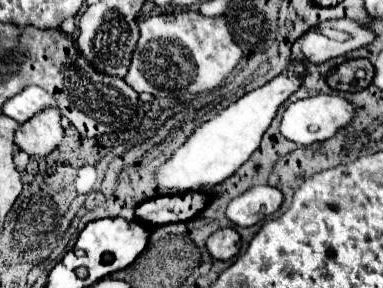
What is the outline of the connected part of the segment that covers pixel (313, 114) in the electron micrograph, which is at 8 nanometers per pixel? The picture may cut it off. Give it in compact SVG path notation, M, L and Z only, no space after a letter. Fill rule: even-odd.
M319 94L313 98L305 98L305 100L297 100L293 102L281 120L281 134L289 140L293 140L295 144L307 146L313 142L325 142L329 138L333 138L341 128L345 128L357 114L355 104L351 104L349 100L345 100L339 94Z

